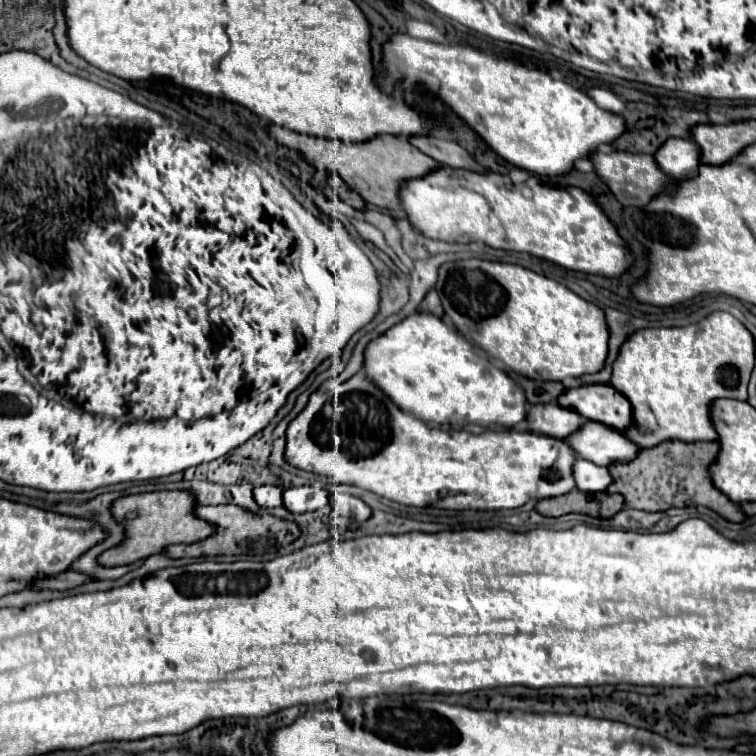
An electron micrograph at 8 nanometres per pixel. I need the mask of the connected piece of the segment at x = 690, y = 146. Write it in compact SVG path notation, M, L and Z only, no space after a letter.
M670 139L658 153L654 153L654 159L662 173L668 177L682 181L696 177L698 165L700 165L700 153L698 145L692 139Z

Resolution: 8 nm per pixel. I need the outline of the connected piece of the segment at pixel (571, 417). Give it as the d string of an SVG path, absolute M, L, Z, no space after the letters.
M546 403L546 405L532 405L526 415L526 423L534 433L566 439L584 423L584 419L582 415L570 409L562 409L556 403Z

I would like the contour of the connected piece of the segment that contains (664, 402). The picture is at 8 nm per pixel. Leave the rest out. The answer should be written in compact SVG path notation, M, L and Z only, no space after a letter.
M714 311L700 319L698 323L686 327L658 327L658 329L638 329L622 345L618 361L614 361L610 385L622 393L632 405L632 423L626 427L624 435L640 445L654 447L668 439L682 441L714 441L718 439L708 409L718 397L732 397L746 401L746 387L754 367L754 339L750 331L734 319L730 313Z

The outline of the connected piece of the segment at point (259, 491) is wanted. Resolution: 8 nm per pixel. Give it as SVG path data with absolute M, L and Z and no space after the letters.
M274 485L254 487L254 501L264 509L280 507L282 505L282 491L280 491L280 487L274 487Z

